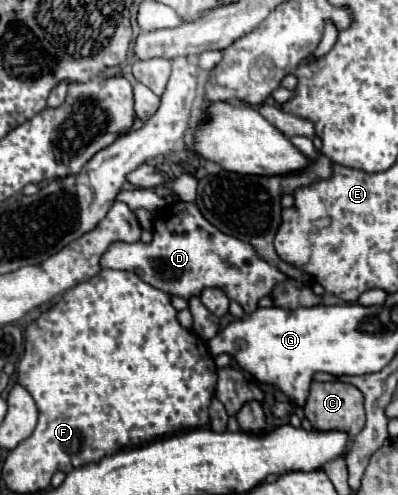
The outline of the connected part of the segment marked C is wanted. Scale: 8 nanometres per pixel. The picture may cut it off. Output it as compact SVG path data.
M311 383L305 417L319 431L343 429L355 437L365 427L363 393L349 383Z

